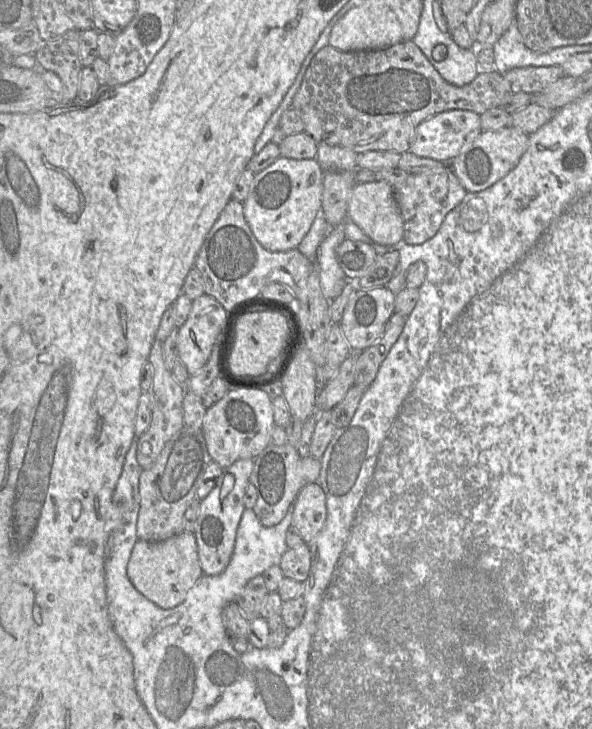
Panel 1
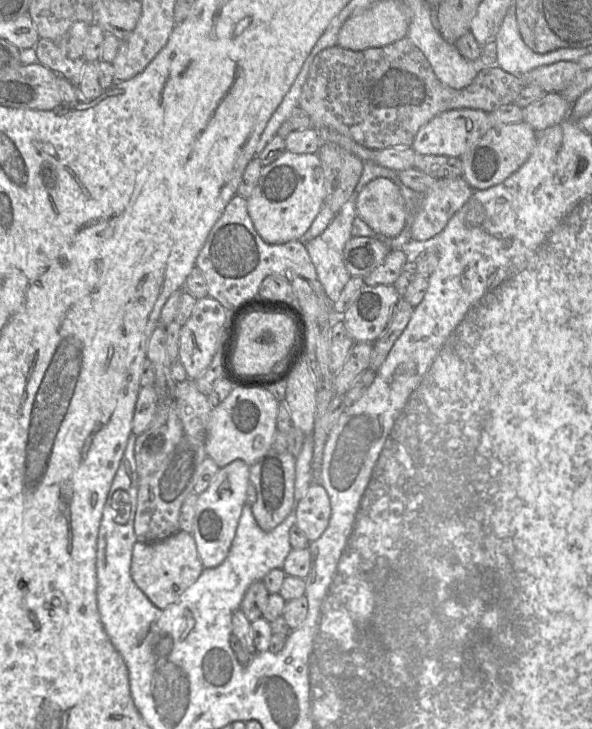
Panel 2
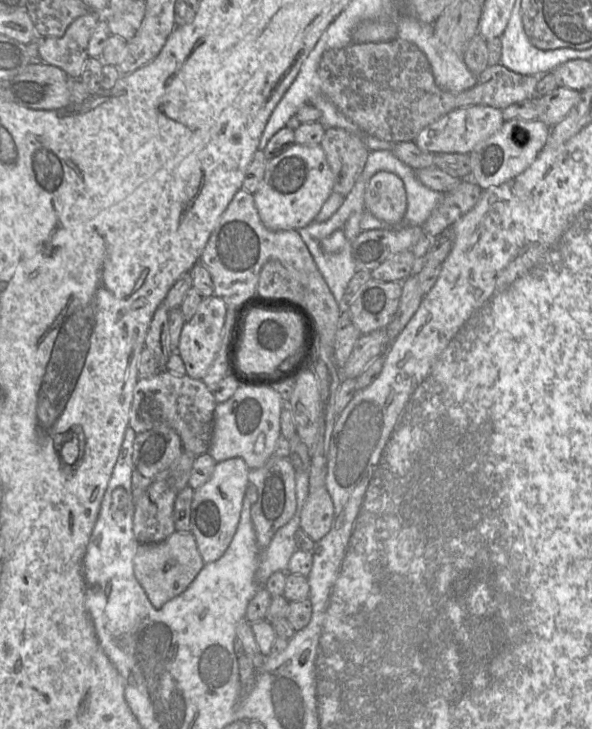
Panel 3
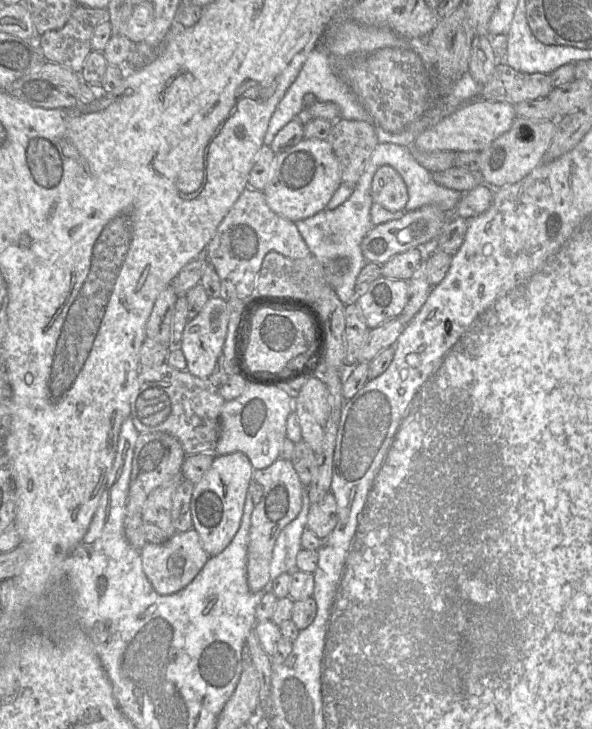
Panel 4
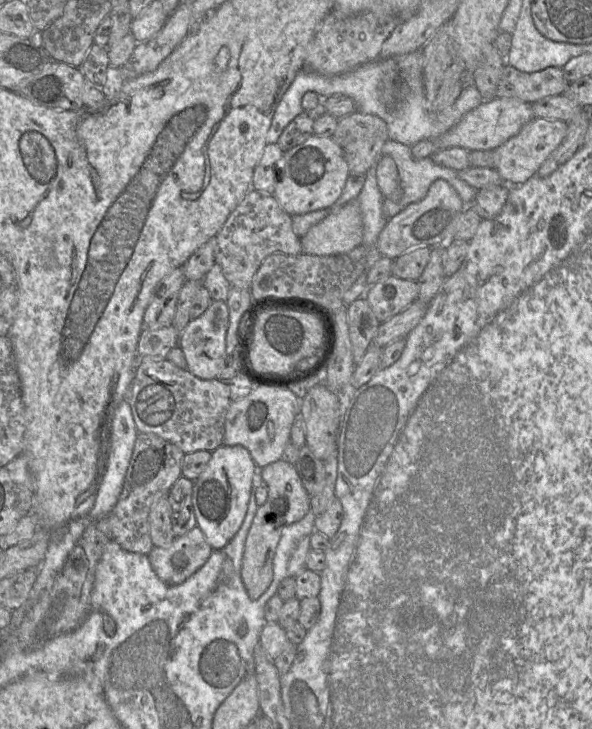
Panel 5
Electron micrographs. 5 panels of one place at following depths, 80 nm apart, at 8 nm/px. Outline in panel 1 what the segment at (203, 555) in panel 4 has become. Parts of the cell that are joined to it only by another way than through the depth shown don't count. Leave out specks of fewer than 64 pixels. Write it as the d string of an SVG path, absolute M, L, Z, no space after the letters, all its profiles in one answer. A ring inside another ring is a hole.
M186 531L162 542L138 540L127 565L127 576L135 589L162 609L181 604L202 575L195 535Z

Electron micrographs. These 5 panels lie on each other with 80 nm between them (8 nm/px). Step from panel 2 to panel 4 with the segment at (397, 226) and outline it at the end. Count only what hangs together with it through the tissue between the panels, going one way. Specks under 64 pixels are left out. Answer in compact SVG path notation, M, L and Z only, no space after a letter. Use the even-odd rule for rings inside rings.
M392 166L379 167L371 186L373 202L391 212L400 211L408 202L408 189L400 173Z

